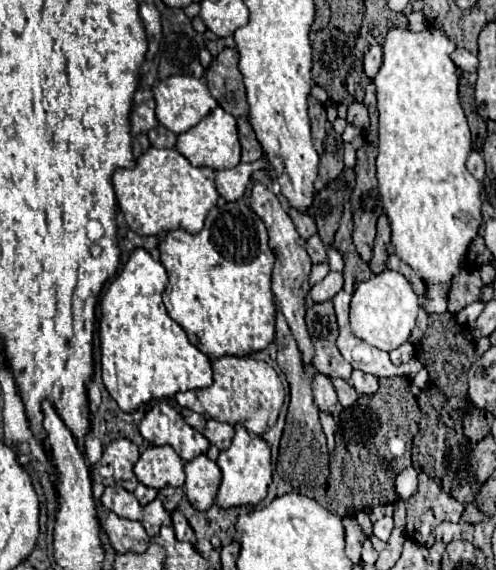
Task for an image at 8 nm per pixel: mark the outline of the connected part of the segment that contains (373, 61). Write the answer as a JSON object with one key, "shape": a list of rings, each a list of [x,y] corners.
{"shape":[[[374,45],[364,55],[364,71],[372,79],[380,67],[382,67],[382,45]]]}

